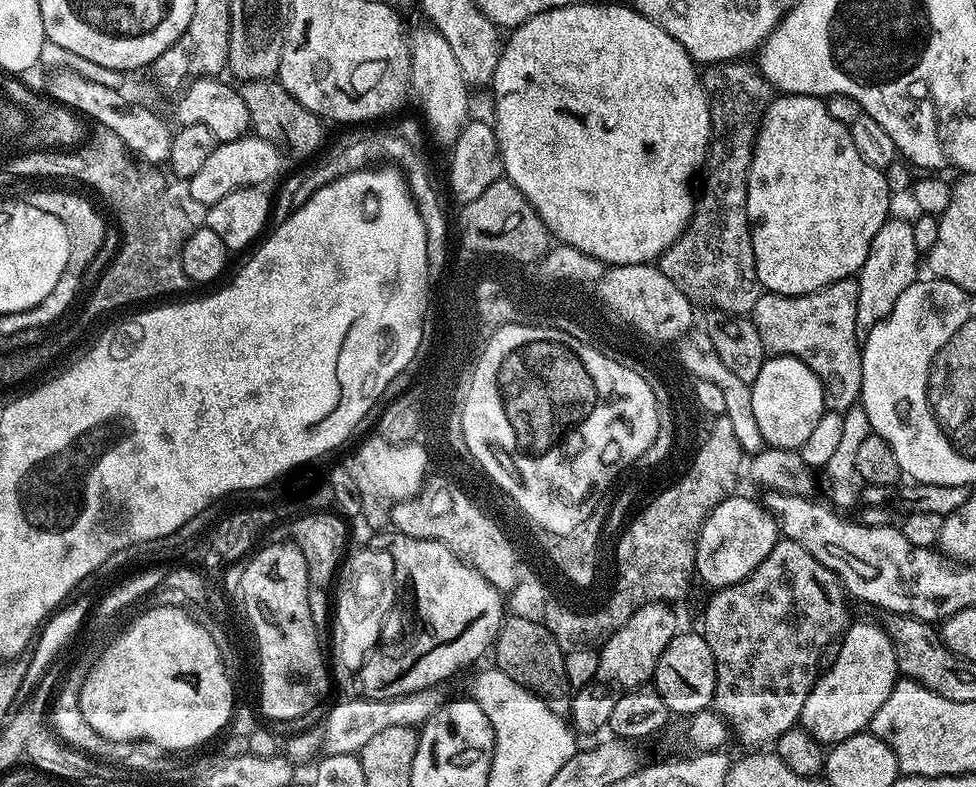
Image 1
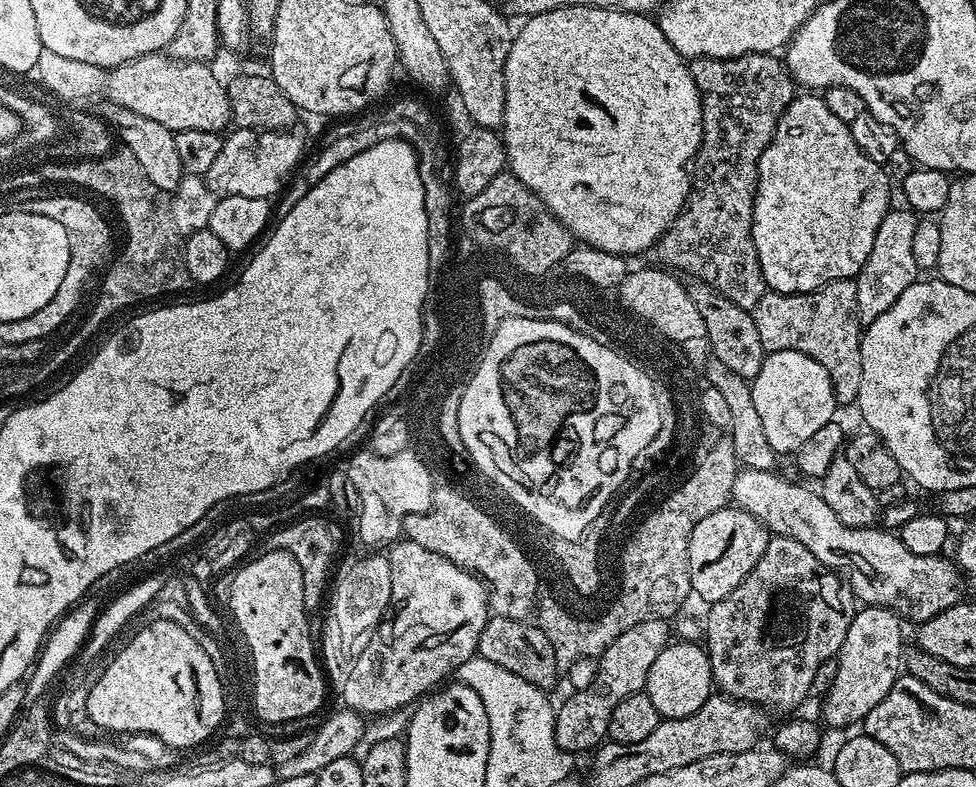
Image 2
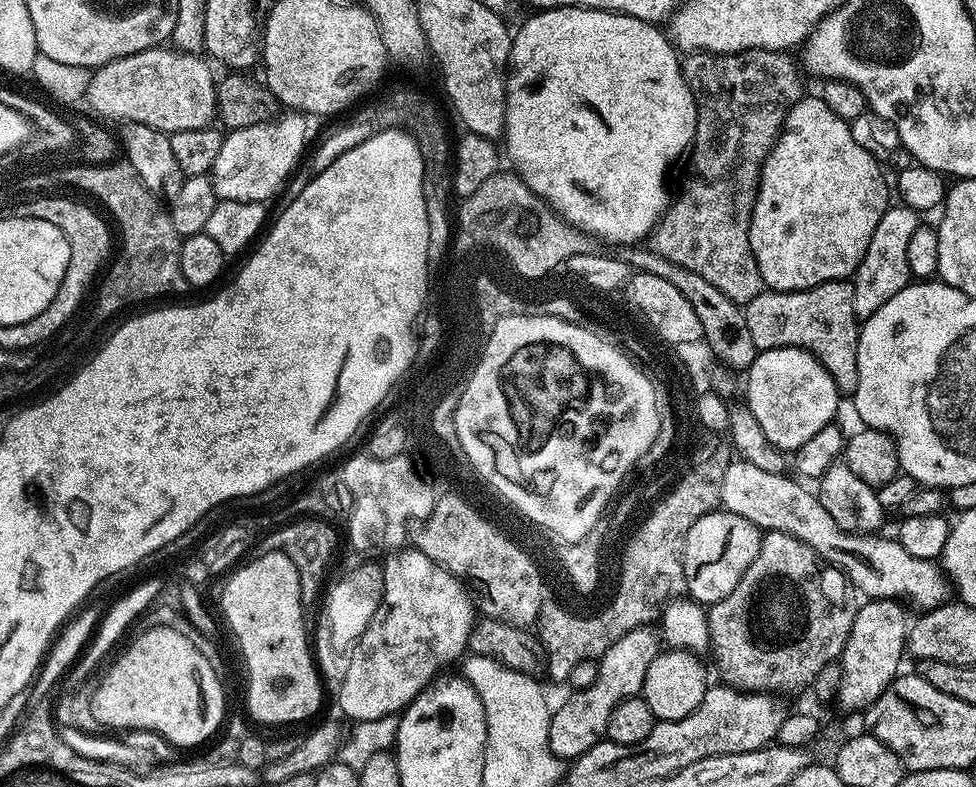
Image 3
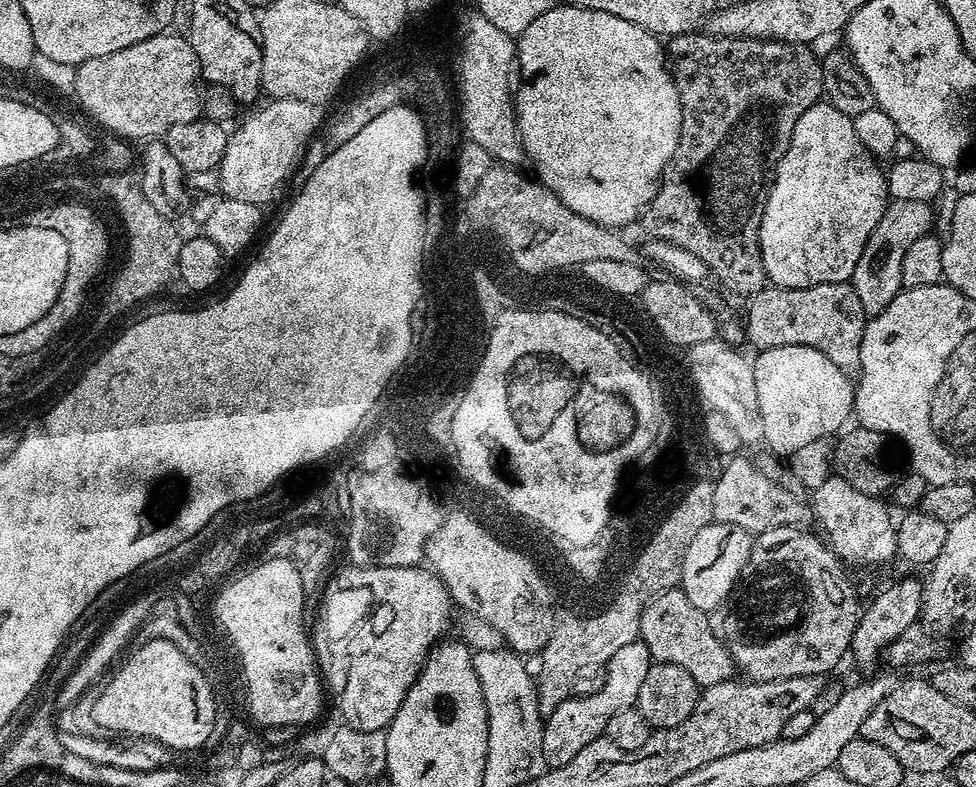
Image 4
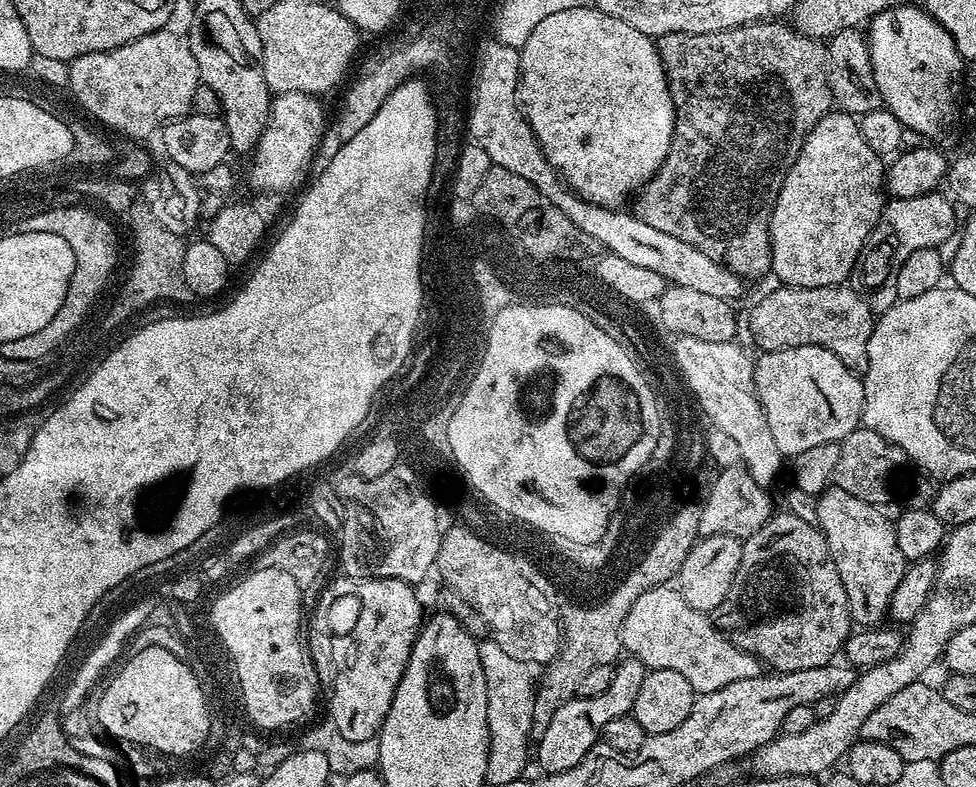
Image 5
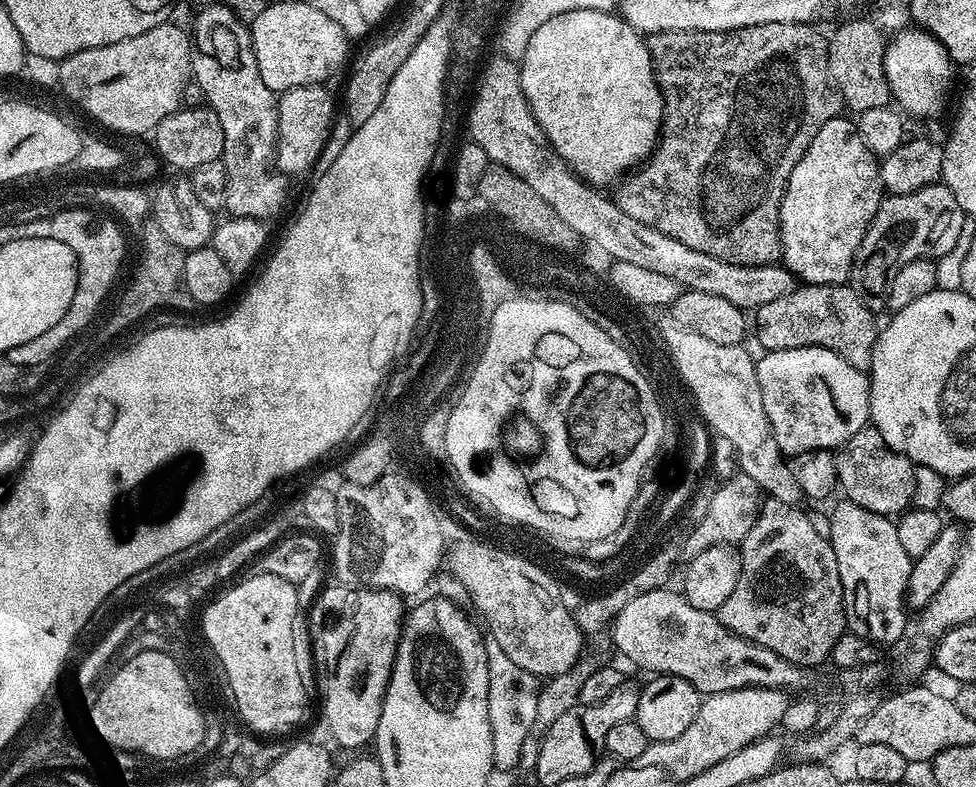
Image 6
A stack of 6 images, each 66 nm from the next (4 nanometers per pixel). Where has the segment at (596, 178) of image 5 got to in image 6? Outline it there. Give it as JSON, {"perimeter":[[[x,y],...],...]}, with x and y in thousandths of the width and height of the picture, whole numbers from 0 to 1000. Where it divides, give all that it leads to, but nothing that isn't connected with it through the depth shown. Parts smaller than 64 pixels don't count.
{"perimeter":[[[584,13],[580,18],[572,18],[572,23],[564,23],[564,28],[551,33],[547,48],[543,48],[543,58],[539,58],[539,69],[537,75],[532,78],[532,84],[537,123],[551,160],[555,160],[566,189],[582,207],[587,220],[601,234],[619,236],[622,229],[630,230],[636,221],[649,217],[667,198],[668,189],[676,175],[676,159],[680,155],[680,121],[677,119],[672,103],[672,90],[668,88],[668,75],[661,47],[651,41],[634,19],[613,13]]]}

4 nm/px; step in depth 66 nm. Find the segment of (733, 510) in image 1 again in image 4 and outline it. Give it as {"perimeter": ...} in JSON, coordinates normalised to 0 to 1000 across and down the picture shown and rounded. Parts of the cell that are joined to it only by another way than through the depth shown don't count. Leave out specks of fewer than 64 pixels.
{"perimeter":[[[727,665],[715,679],[711,679],[711,689],[703,694],[701,713],[697,715],[698,752],[723,780],[730,779],[750,753],[750,747],[758,738],[760,724],[768,709],[772,677],[760,673],[760,668]]]}

